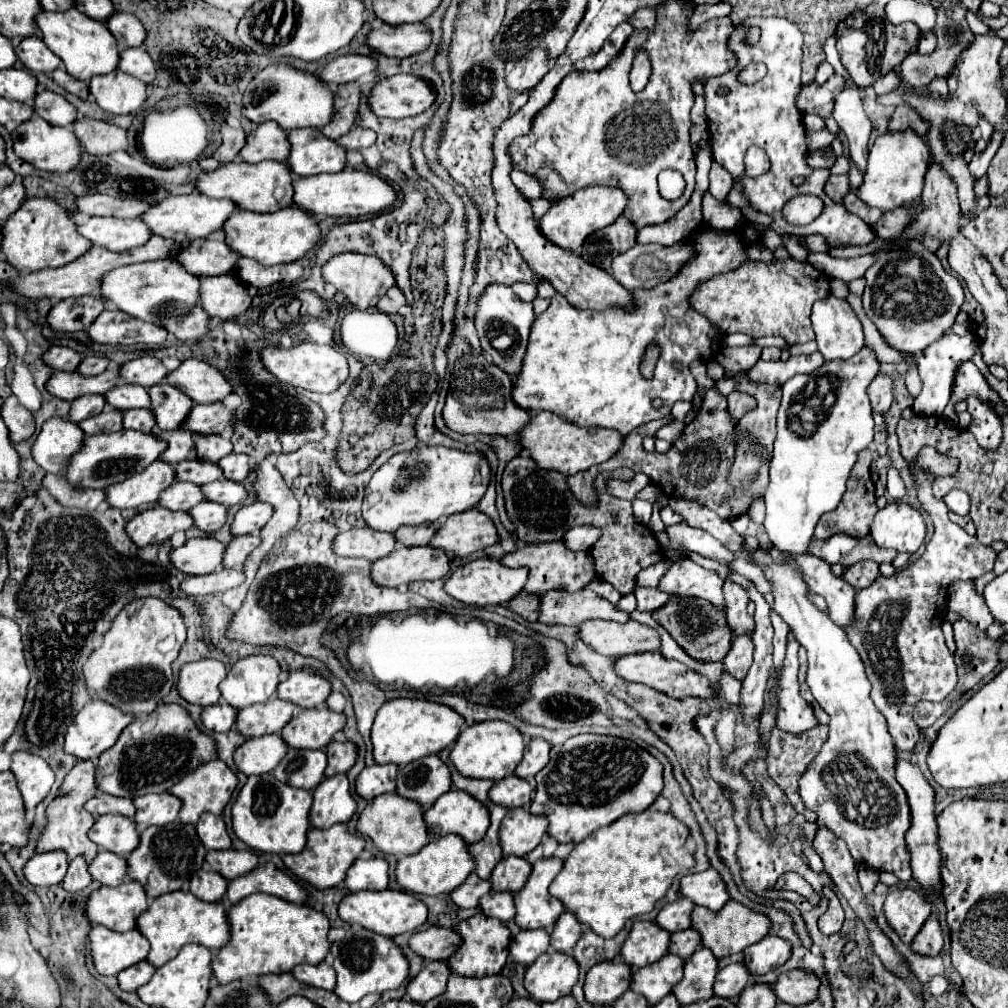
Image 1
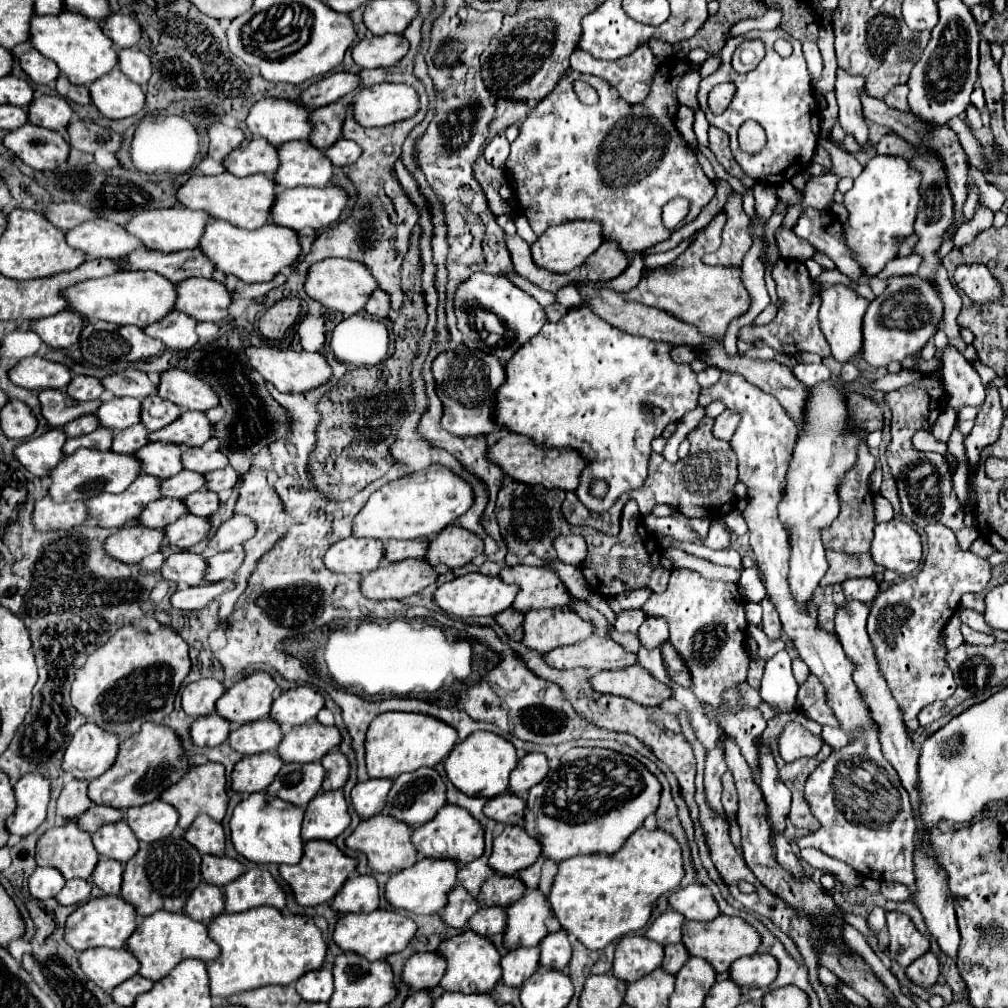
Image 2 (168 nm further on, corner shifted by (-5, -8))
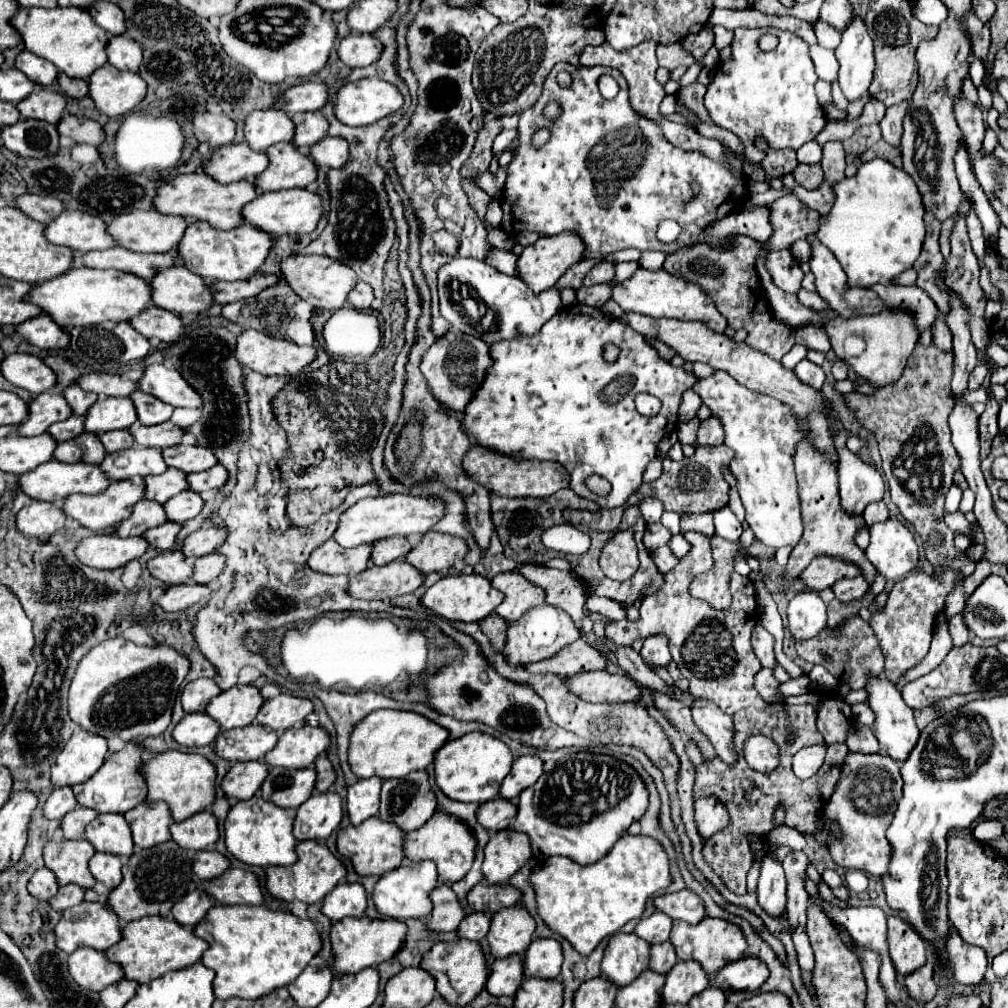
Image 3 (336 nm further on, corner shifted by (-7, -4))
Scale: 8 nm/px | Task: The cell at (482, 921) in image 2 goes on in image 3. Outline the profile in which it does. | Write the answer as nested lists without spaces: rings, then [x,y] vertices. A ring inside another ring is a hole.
[[[470,913],[458,925],[458,935],[468,941],[480,941],[486,937],[488,929],[490,929],[490,917],[486,917],[484,913]]]

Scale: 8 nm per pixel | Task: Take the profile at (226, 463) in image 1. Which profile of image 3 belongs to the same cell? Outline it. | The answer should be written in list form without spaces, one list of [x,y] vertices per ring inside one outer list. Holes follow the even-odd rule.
[[[214,465],[212,469],[200,471],[200,473],[188,473],[186,475],[186,483],[188,489],[194,493],[202,493],[202,491],[210,491],[210,489],[220,489],[228,479],[228,473],[222,465]]]

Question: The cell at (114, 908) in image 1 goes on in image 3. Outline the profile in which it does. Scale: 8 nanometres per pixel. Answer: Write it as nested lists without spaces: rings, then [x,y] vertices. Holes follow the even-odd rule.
[[[82,901],[62,913],[54,935],[56,947],[64,953],[72,953],[78,947],[104,951],[120,941],[120,921],[106,905]]]

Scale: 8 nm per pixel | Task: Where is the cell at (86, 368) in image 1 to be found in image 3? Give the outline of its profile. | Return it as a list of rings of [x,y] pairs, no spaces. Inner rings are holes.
[[[78,385],[66,387],[64,399],[68,401],[68,407],[72,409],[74,415],[86,415],[88,407],[94,405],[94,401],[96,401],[94,393],[82,393],[82,389],[78,389]]]

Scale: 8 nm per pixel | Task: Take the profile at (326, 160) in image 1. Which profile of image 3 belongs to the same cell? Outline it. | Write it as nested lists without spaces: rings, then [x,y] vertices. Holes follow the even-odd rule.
[[[294,143],[270,145],[264,151],[268,167],[254,179],[258,191],[282,191],[292,187],[310,187],[316,181],[316,165],[308,155],[294,149]]]

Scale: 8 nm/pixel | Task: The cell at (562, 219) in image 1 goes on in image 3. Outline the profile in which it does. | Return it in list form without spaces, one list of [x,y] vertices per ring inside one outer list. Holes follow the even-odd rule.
[[[570,233],[540,237],[518,255],[516,277],[522,279],[534,293],[540,293],[554,287],[566,269],[580,259],[582,241],[578,241],[578,237],[570,237]]]

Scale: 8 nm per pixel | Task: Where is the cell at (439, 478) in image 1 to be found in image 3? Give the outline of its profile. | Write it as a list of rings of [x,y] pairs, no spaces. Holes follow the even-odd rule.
[[[378,495],[358,501],[354,507],[346,509],[340,515],[338,529],[334,531],[332,539],[338,541],[340,547],[358,547],[364,543],[374,543],[378,539],[386,539],[392,535],[412,535],[412,533],[426,533],[434,523],[438,523],[444,515],[444,503],[440,499],[426,499],[426,497],[412,497],[412,495]]]

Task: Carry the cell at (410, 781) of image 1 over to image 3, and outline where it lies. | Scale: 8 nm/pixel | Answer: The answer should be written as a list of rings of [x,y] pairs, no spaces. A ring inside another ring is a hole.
[[[414,771],[400,779],[382,783],[380,811],[382,821],[398,825],[404,833],[422,827],[436,811],[436,797],[426,771]]]

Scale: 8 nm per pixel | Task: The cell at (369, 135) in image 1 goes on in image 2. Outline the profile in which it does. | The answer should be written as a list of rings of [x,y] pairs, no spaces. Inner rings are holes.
[[[338,139],[330,149],[326,149],[326,155],[332,159],[334,165],[338,167],[348,167],[360,157],[360,145],[348,139]]]

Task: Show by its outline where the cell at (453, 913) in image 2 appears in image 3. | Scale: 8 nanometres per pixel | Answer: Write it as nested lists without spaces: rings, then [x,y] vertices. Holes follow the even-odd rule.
[[[450,885],[434,887],[430,891],[430,901],[432,901],[432,911],[426,917],[426,929],[436,931],[436,933],[456,931],[466,913],[462,905],[458,903]]]

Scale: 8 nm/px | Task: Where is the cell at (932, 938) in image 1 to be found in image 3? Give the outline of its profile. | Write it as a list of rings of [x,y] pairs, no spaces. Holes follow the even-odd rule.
[[[930,961],[922,965],[922,969],[916,969],[914,975],[904,977],[904,985],[908,989],[908,995],[920,1003],[928,1003],[936,995],[936,983],[934,983],[934,965]]]

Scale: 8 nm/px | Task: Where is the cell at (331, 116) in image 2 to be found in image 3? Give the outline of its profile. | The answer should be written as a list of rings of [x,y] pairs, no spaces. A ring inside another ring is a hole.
[[[294,113],[292,123],[296,127],[292,143],[298,151],[308,151],[314,143],[318,143],[322,137],[326,137],[326,119],[322,113]]]

